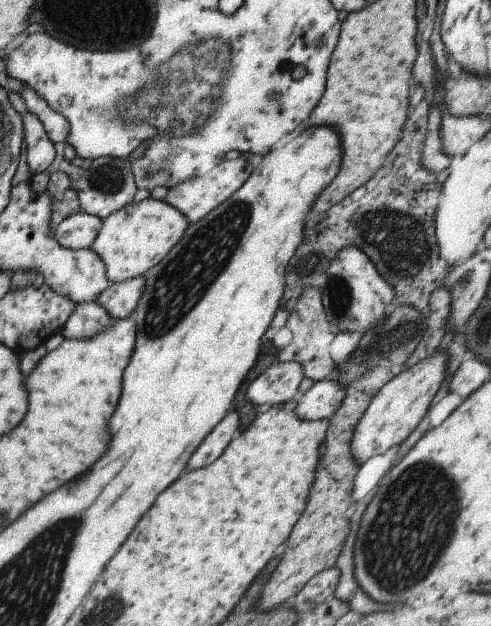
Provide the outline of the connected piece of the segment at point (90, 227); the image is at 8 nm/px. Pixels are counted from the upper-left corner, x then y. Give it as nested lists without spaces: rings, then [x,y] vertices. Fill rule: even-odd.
[[[77,208],[77,212],[67,216],[54,232],[56,242],[65,249],[90,249],[91,244],[95,241],[96,235],[102,226],[102,220],[97,216],[84,213]]]

